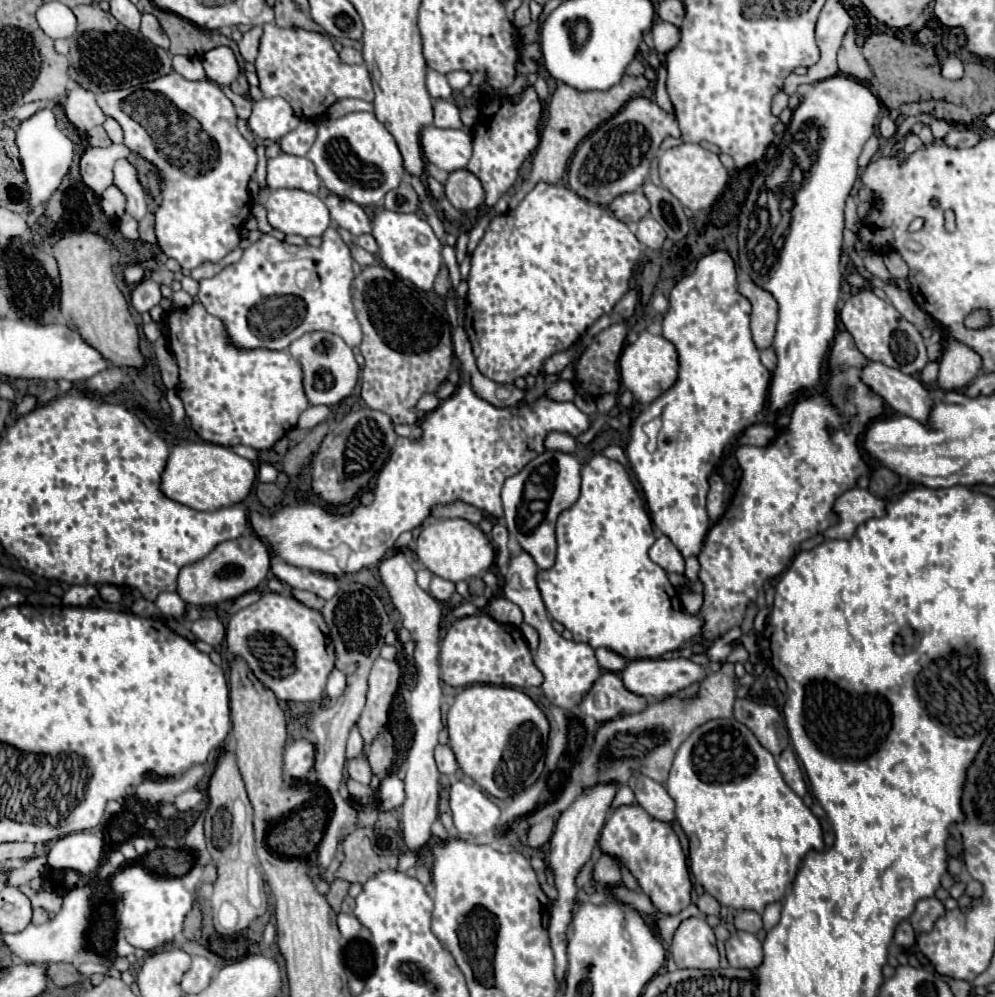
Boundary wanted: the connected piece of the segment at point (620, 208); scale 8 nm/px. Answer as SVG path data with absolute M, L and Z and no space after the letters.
M637 190L637 192L623 194L623 196L615 198L609 204L609 210L617 220L629 224L629 222L639 222L643 216L647 216L649 204L647 204L647 198L643 196L643 192Z

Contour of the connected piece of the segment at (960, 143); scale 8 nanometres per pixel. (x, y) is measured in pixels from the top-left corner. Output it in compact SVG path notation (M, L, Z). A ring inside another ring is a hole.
M953 126L949 130L949 134L941 142L945 146L949 146L949 148L969 148L969 146L975 146L979 142L979 136L971 128L957 128L957 126Z

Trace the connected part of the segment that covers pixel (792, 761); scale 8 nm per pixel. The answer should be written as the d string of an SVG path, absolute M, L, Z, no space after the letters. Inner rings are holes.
M791 746L781 752L781 756L779 756L779 760L777 760L777 766L779 766L781 774L783 774L783 780L795 790L795 794L797 794L797 796L805 796L807 788L805 788L803 772L801 772L801 768L799 768L799 762L797 762L797 758L795 758Z

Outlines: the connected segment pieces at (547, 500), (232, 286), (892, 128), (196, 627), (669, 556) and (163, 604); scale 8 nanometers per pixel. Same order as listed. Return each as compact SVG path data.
M541 452L531 460L521 472L507 478L503 484L503 522L509 536L519 542L523 552L527 552L539 570L547 570L555 564L555 522L559 514L575 504L579 498L579 476L581 462L577 456L563 452Z
M329 226L321 236L321 246L296 246L280 241L269 234L263 234L255 244L243 250L243 256L233 266L225 268L213 278L201 280L199 300L209 314L219 316L225 322L227 336L239 348L271 348L285 350L297 338L307 332L325 330L341 336L351 348L361 344L361 326L353 312L351 302L351 282L355 278L353 258L347 244L335 226Z
M885 116L885 118L879 120L879 134L883 138L893 138L895 132L897 132L897 126L895 126L895 122L889 116Z
M199 618L199 620L195 620L193 626L191 626L191 632L199 640L203 640L211 646L219 646L223 642L223 636L225 636L225 628L223 628L221 620L217 620L217 618Z
M665 534L657 536L655 544L649 548L649 558L655 564L659 564L665 572L683 574L683 570L685 570L685 560L683 560L681 552L673 546L673 542Z
M161 592L157 598L157 608L171 618L179 618L185 614L185 602L179 598L179 594L175 592Z

